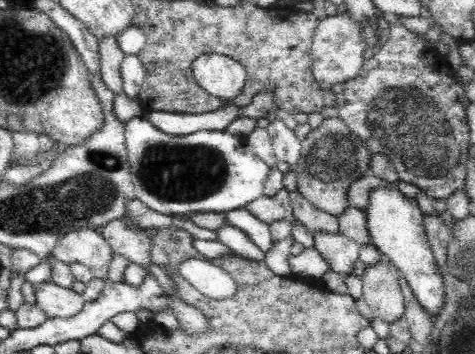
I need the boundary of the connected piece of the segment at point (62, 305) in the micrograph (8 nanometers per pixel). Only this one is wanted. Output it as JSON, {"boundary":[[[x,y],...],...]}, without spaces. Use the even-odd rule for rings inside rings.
{"boundary":[[[48,281],[35,285],[36,304],[47,314],[48,319],[76,317],[85,303],[82,294],[74,289],[65,289]]]}

